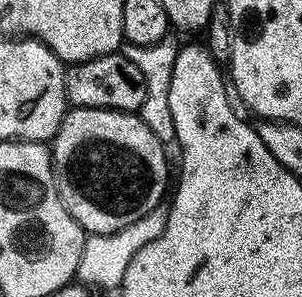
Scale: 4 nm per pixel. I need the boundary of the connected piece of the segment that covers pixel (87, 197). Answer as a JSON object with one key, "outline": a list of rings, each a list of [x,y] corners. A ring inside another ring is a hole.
{"outline":[[[72,107],[65,111],[64,120],[50,150],[52,172],[62,205],[85,232],[105,235],[121,231],[126,229],[126,225],[134,225],[134,221],[146,217],[146,213],[165,202],[166,192],[170,187],[168,159],[164,156],[166,147],[143,123],[139,114],[131,111]]]}

